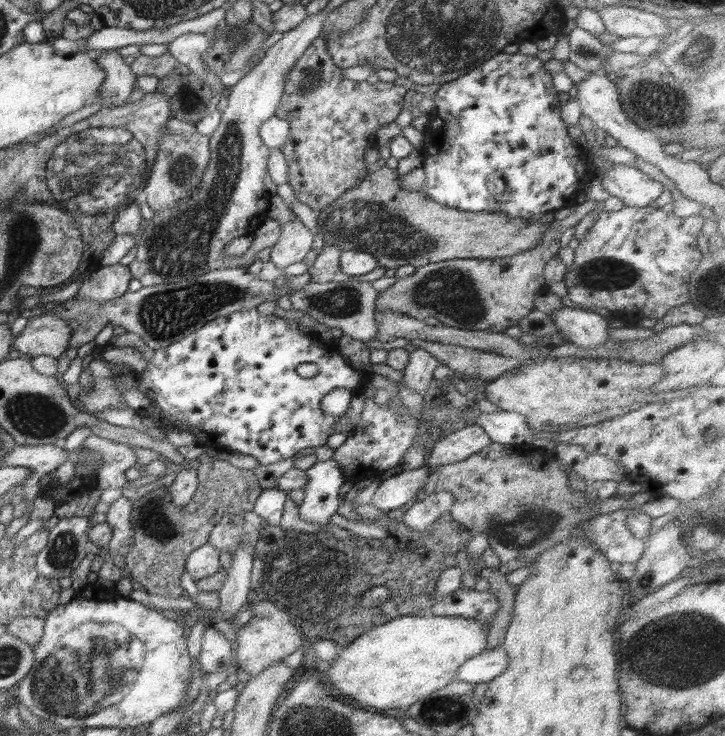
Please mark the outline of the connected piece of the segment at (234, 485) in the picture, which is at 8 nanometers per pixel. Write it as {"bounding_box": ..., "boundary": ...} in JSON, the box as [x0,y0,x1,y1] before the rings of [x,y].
{"bounding_box":[124,451,262,598],"boundary":[[[207,451],[202,455],[197,477],[198,489],[184,507],[172,503],[168,482],[160,483],[155,490],[132,501],[130,520],[135,537],[130,551],[124,556],[125,574],[138,588],[144,587],[145,591],[165,598],[185,596],[180,577],[187,556],[209,542],[214,526],[226,514],[253,510],[255,499],[262,492],[253,470],[238,468],[227,460],[216,460]]]}

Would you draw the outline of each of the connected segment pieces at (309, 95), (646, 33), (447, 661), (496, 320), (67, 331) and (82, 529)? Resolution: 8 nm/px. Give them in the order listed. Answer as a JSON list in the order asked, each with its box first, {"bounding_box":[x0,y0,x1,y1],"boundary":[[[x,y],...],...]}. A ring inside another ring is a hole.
[{"bounding_box":[275,38,410,212],"boundary":[[[323,38],[322,44],[310,45],[302,54],[302,57],[293,65],[290,73],[285,76],[283,94],[275,113],[277,117],[288,122],[291,131],[289,140],[282,145],[281,148],[288,162],[288,183],[292,186],[296,200],[308,205],[313,211],[318,212],[323,212],[326,208],[332,206],[344,192],[353,188],[356,183],[360,182],[360,180],[364,179],[365,176],[369,174],[366,169],[368,166],[366,165],[366,161],[364,161],[364,154],[366,154],[368,146],[370,146],[370,140],[374,138],[374,135],[376,135],[376,132],[378,132],[380,128],[390,125],[398,118],[402,111],[403,104],[405,103],[404,97],[410,89],[409,84],[396,86],[396,84],[381,81],[376,82],[376,84],[368,84],[366,81],[354,82],[354,80],[348,80],[343,74],[344,70],[334,64],[333,58],[330,57],[330,54],[327,52],[327,44],[324,44],[324,41],[325,39]]]},{"bounding_box":[595,5,671,38],"boundary":[[[604,5],[596,7],[595,11],[601,16],[606,31],[622,38],[630,36],[666,38],[671,33],[667,19],[634,7]]]},{"bounding_box":[324,614,488,712],"boundary":[[[429,614],[427,616],[400,616],[378,628],[372,628],[331,662],[330,668],[324,670],[324,682],[346,699],[352,698],[362,709],[374,712],[388,712],[390,708],[407,708],[424,696],[456,681],[457,669],[470,657],[488,648],[488,625],[473,619],[461,617],[444,617]]]},{"bounding_box":[376,200,595,332],"boundary":[[[588,200],[576,207],[576,211],[564,220],[553,221],[548,227],[545,238],[530,249],[526,249],[514,256],[507,256],[499,259],[452,259],[443,260],[417,267],[415,272],[409,276],[397,277],[394,285],[383,292],[378,292],[376,309],[394,310],[406,316],[412,316],[423,321],[425,318],[437,318],[446,326],[463,328],[466,330],[486,330],[490,332],[504,332],[510,326],[517,324],[534,310],[534,300],[545,288],[544,270],[550,259],[559,254],[560,237],[564,232],[577,225],[583,217],[595,209],[594,200]]]},{"bounding_box":[13,314,74,359],"boundary":[[[56,314],[29,317],[26,327],[13,338],[13,355],[33,357],[51,356],[57,359],[68,349],[74,332],[65,319]]]},{"bounding_box":[36,517,92,578],"boundary":[[[88,517],[62,518],[49,532],[46,547],[36,556],[36,571],[46,578],[70,577],[92,549],[87,540]]]}]

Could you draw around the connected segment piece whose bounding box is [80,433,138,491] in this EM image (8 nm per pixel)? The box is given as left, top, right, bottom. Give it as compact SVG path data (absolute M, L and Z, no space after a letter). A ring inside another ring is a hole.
M91 433L80 446L89 451L98 451L106 460L104 471L97 473L97 491L105 488L122 488L127 483L126 470L134 468L138 457L132 446L112 442Z

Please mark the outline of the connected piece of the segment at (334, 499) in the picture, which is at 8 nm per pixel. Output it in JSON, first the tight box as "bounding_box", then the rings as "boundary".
{"bounding_box":[299,459,346,535],"boundary":[[[334,459],[316,461],[306,470],[308,481],[304,485],[304,500],[299,504],[300,519],[319,524],[319,535],[326,535],[323,530],[330,523],[330,517],[336,513],[340,504],[340,488],[346,478]]]}

